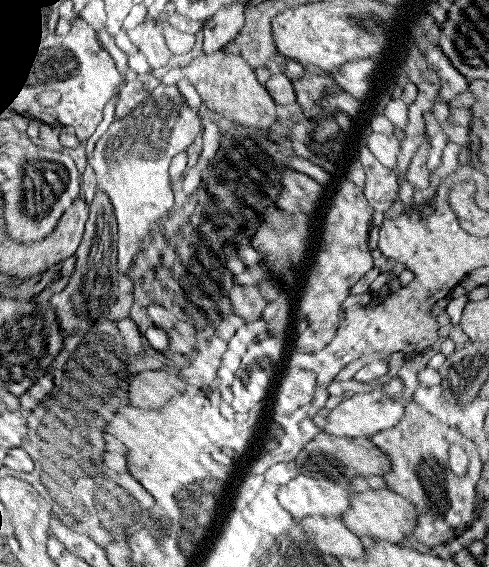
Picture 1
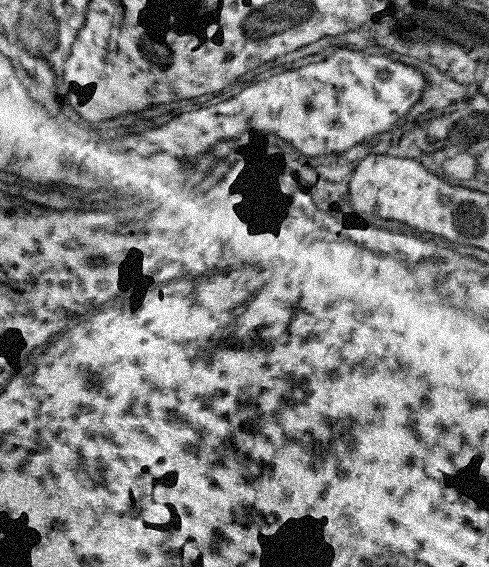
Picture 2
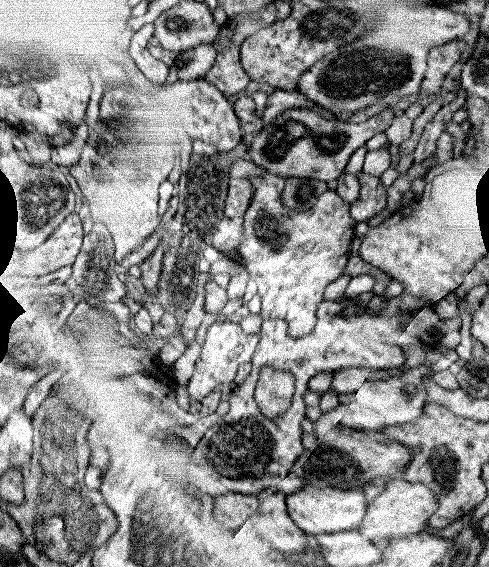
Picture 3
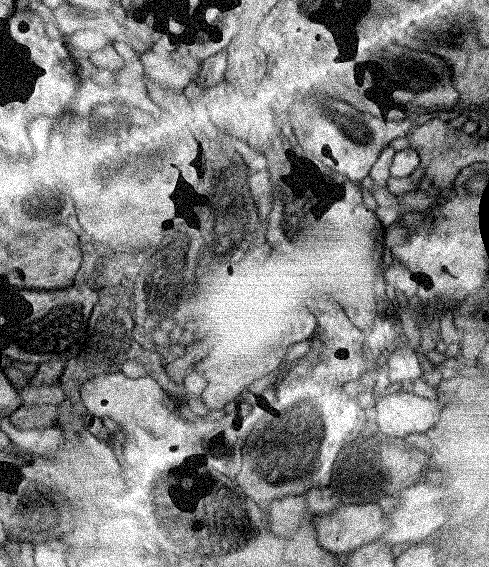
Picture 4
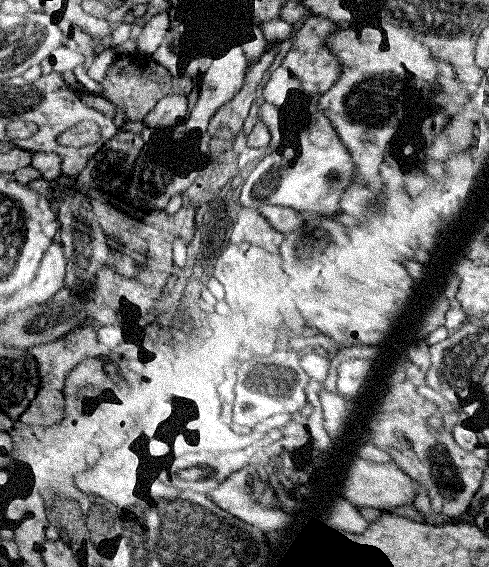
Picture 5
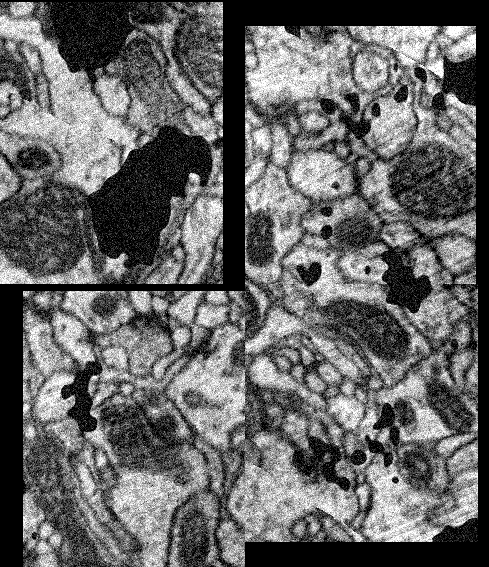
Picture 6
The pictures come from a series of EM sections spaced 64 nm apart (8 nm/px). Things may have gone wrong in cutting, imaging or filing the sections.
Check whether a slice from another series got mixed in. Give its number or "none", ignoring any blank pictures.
2

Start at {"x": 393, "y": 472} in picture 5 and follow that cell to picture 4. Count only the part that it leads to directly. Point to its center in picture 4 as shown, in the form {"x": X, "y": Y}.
{"x": 424, "y": 509}

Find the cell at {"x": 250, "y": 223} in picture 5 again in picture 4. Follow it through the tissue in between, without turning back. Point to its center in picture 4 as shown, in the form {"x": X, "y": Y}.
{"x": 260, "y": 184}

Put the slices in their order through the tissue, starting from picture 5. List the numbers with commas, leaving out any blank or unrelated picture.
5, 6, 1, 3, 4

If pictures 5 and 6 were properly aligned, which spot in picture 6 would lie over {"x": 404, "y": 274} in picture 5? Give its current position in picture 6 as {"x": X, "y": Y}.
{"x": 374, "y": 496}

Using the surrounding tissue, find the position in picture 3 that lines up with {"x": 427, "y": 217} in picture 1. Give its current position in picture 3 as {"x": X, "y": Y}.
{"x": 413, "y": 215}

